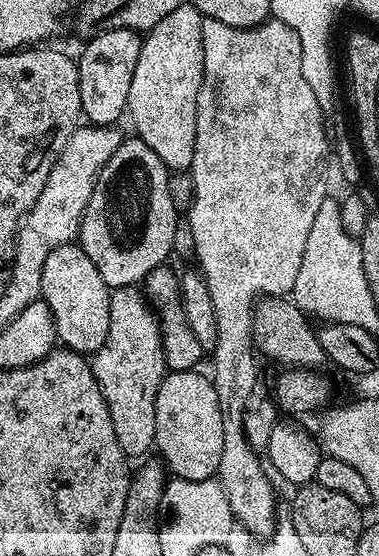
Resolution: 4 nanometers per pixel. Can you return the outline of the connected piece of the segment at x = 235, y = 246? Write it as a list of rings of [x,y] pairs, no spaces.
[[[207,19],[202,23],[202,85],[198,93],[197,135],[190,168],[192,202],[186,209],[186,221],[194,233],[194,257],[200,260],[198,269],[204,274],[206,287],[210,287],[214,319],[218,319],[216,347],[210,353],[210,378],[221,404],[224,434],[218,480],[226,491],[233,518],[239,524],[241,521],[245,531],[253,533],[256,539],[272,536],[278,512],[276,493],[272,490],[273,478],[261,454],[250,447],[244,434],[246,399],[258,389],[258,353],[252,339],[252,319],[256,315],[257,301],[266,297],[287,298],[291,294],[314,215],[330,193],[324,178],[324,168],[328,159],[330,161],[326,113],[320,110],[322,103],[314,95],[310,83],[302,79],[301,57],[298,35],[281,21],[269,19],[252,29],[226,27],[226,23]]]

